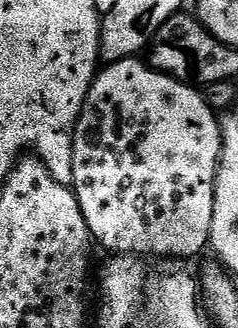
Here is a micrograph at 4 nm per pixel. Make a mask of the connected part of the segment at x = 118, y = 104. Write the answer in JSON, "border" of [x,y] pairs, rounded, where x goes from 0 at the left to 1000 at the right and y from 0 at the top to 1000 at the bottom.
{"border":[[[538,174],[513,186],[445,195],[391,241],[349,338],[324,366],[324,393],[307,405],[307,591],[324,601],[349,643],[349,668],[374,695],[395,738],[475,777],[521,777],[613,790],[609,784],[811,784],[824,771],[866,768],[895,707],[895,646],[903,643],[903,570],[912,567],[912,503],[929,494],[929,372],[916,348],[895,348],[887,323],[861,311],[840,268],[777,259],[660,210],[630,204],[605,183]]]}

